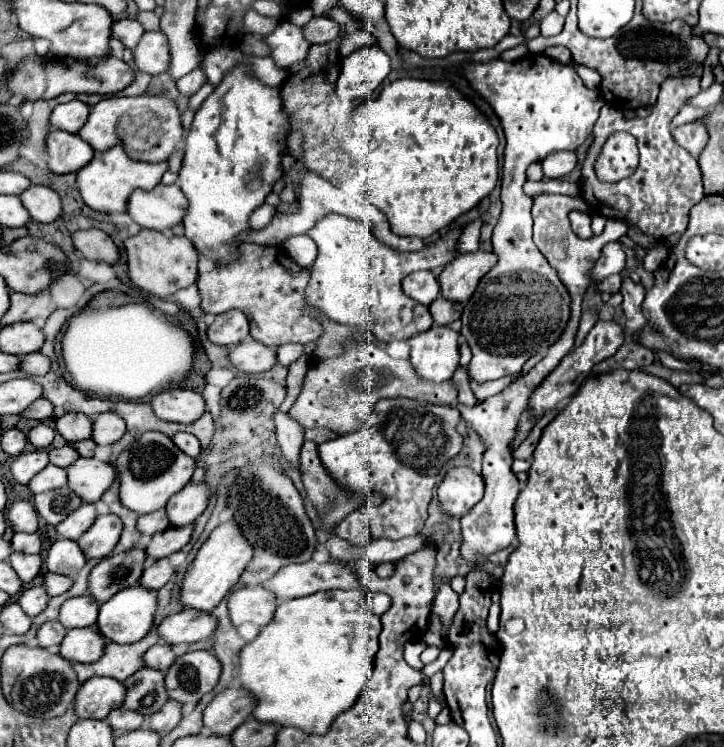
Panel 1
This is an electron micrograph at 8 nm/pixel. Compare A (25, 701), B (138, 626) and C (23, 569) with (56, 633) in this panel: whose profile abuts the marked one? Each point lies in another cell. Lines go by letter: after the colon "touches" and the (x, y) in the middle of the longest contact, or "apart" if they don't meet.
A: touches (47, 650)
B: apart
C: apart

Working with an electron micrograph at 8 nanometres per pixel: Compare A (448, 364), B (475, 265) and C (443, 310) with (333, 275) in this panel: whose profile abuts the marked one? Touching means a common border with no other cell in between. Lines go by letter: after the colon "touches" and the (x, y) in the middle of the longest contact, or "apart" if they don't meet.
A: touches (420, 331)
B: touches (447, 263)
C: touches (430, 313)

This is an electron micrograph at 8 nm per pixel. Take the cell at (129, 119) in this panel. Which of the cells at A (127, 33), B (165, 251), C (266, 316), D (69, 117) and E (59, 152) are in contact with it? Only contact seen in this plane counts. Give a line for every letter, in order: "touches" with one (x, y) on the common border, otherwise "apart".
A: apart
B: apart
C: apart
D: touches (86, 120)
E: touches (86, 142)

